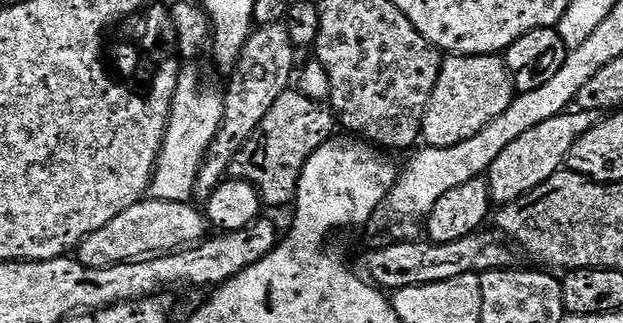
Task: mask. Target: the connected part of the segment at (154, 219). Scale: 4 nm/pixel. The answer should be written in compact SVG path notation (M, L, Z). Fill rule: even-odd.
M143 198L110 220L103 228L88 235L78 245L75 256L87 268L103 269L121 262L166 255L198 245L206 239L209 223L206 215L196 208L199 209L189 202Z

